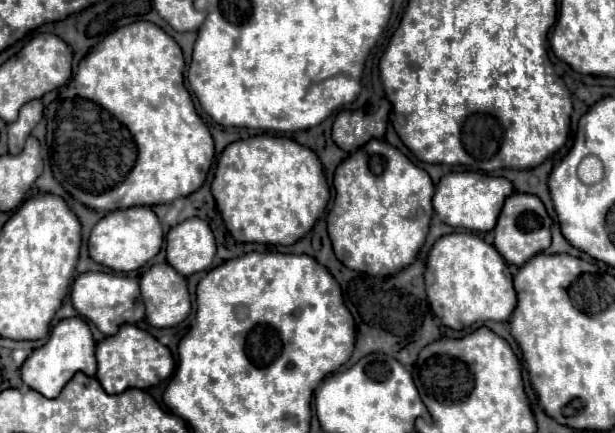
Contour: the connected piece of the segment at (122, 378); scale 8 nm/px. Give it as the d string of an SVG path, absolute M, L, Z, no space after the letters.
M125 324L121 332L117 332L115 336L107 336L105 340L97 343L95 356L96 378L107 394L119 394L127 388L151 388L167 380L175 370L175 362L169 348L155 340L147 330L141 330L133 324Z

